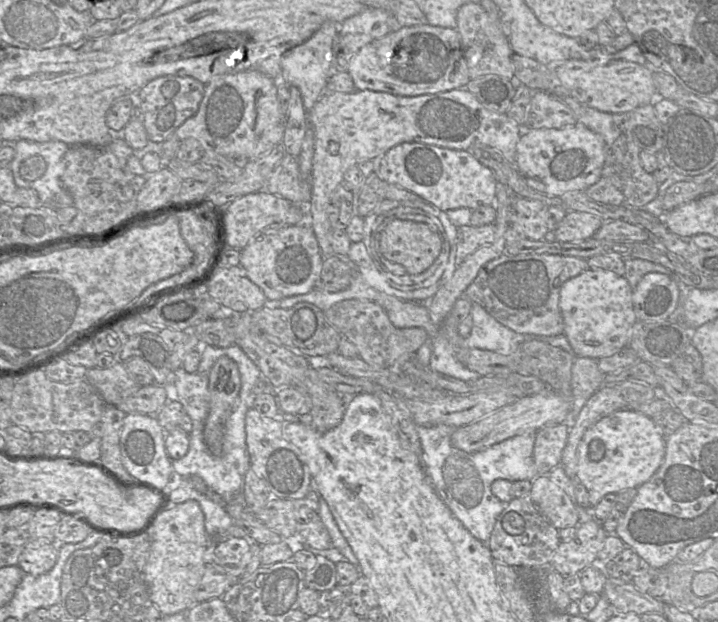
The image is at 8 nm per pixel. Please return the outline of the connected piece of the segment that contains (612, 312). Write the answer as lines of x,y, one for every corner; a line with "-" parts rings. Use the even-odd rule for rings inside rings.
589,268
562,285
559,308
564,323
563,334
574,355
599,360
629,345
632,329
638,321
632,294
633,289
624,276
604,269

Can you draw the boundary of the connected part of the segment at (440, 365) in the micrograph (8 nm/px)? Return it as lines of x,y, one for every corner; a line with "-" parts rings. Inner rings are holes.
440,326
436,344
432,347
428,368
436,373
445,374
463,381
475,380
481,376
477,372
466,368
456,359
452,345
440,333

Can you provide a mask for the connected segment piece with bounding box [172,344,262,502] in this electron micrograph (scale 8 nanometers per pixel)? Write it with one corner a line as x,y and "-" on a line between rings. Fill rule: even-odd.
202,344
200,349
194,351
199,351
201,354
201,360
197,372
202,375
207,375
220,357
227,356
232,359
238,366
241,388
237,398
237,404
224,425
223,451
220,456
212,455
204,442
203,429
208,413
203,411
203,395
195,395
195,389
192,388
191,415
189,411
187,411
187,416
192,422
192,431
188,435
189,450
181,459
172,460
173,472
176,472
181,476
195,475
200,477
209,488
221,496
224,502
231,502
240,495
246,472
250,468
250,458
246,445
245,418
248,411
249,396
262,373
246,353
236,344
226,348
217,348
207,344

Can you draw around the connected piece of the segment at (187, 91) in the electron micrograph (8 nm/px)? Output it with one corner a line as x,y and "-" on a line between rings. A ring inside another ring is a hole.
167,75
148,82
137,92
137,108
140,108
148,139
162,143
198,110
203,98
205,84
188,76

